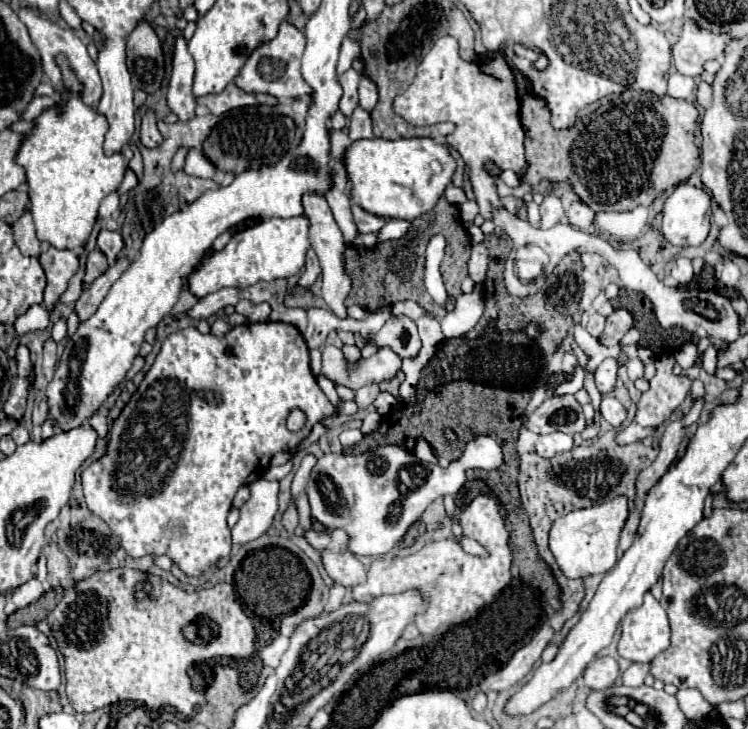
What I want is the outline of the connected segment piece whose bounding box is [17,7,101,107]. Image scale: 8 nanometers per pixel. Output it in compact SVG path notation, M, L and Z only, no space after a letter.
M21 7L21 9L17 11L17 15L19 15L19 21L25 23L25 27L29 29L29 35L31 35L31 39L33 39L33 45L35 45L37 51L41 53L43 71L45 71L45 75L49 77L49 81L51 81L51 85L55 87L55 91L59 91L61 95L67 95L65 89L63 89L63 81L61 81L59 67L55 65L55 55L57 55L57 53L63 53L63 55L67 55L67 59L69 59L69 63L71 63L71 67L73 67L77 79L79 79L79 81L83 83L83 87L85 87L85 91L83 91L83 95L81 95L83 101L85 101L87 105L91 105L91 107L97 107L97 103L99 103L99 99L101 99L101 79L99 79L97 67L95 67L95 63L91 61L91 57L89 57L85 45L79 41L79 37L73 33L73 29L63 29L63 27L59 27L57 23L53 23L53 21L47 19L45 15L39 15L33 7Z

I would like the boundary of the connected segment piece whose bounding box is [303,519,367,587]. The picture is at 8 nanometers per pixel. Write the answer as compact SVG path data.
M311 519L311 527L303 535L307 543L321 553L327 575L345 587L353 587L365 581L363 563L349 553L349 535L343 529L317 529L317 521Z

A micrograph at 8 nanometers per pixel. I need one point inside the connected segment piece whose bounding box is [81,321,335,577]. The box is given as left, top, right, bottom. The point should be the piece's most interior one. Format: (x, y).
(210, 413)

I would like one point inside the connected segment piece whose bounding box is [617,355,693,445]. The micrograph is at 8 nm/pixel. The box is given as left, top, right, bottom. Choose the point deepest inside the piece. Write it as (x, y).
(666, 392)

